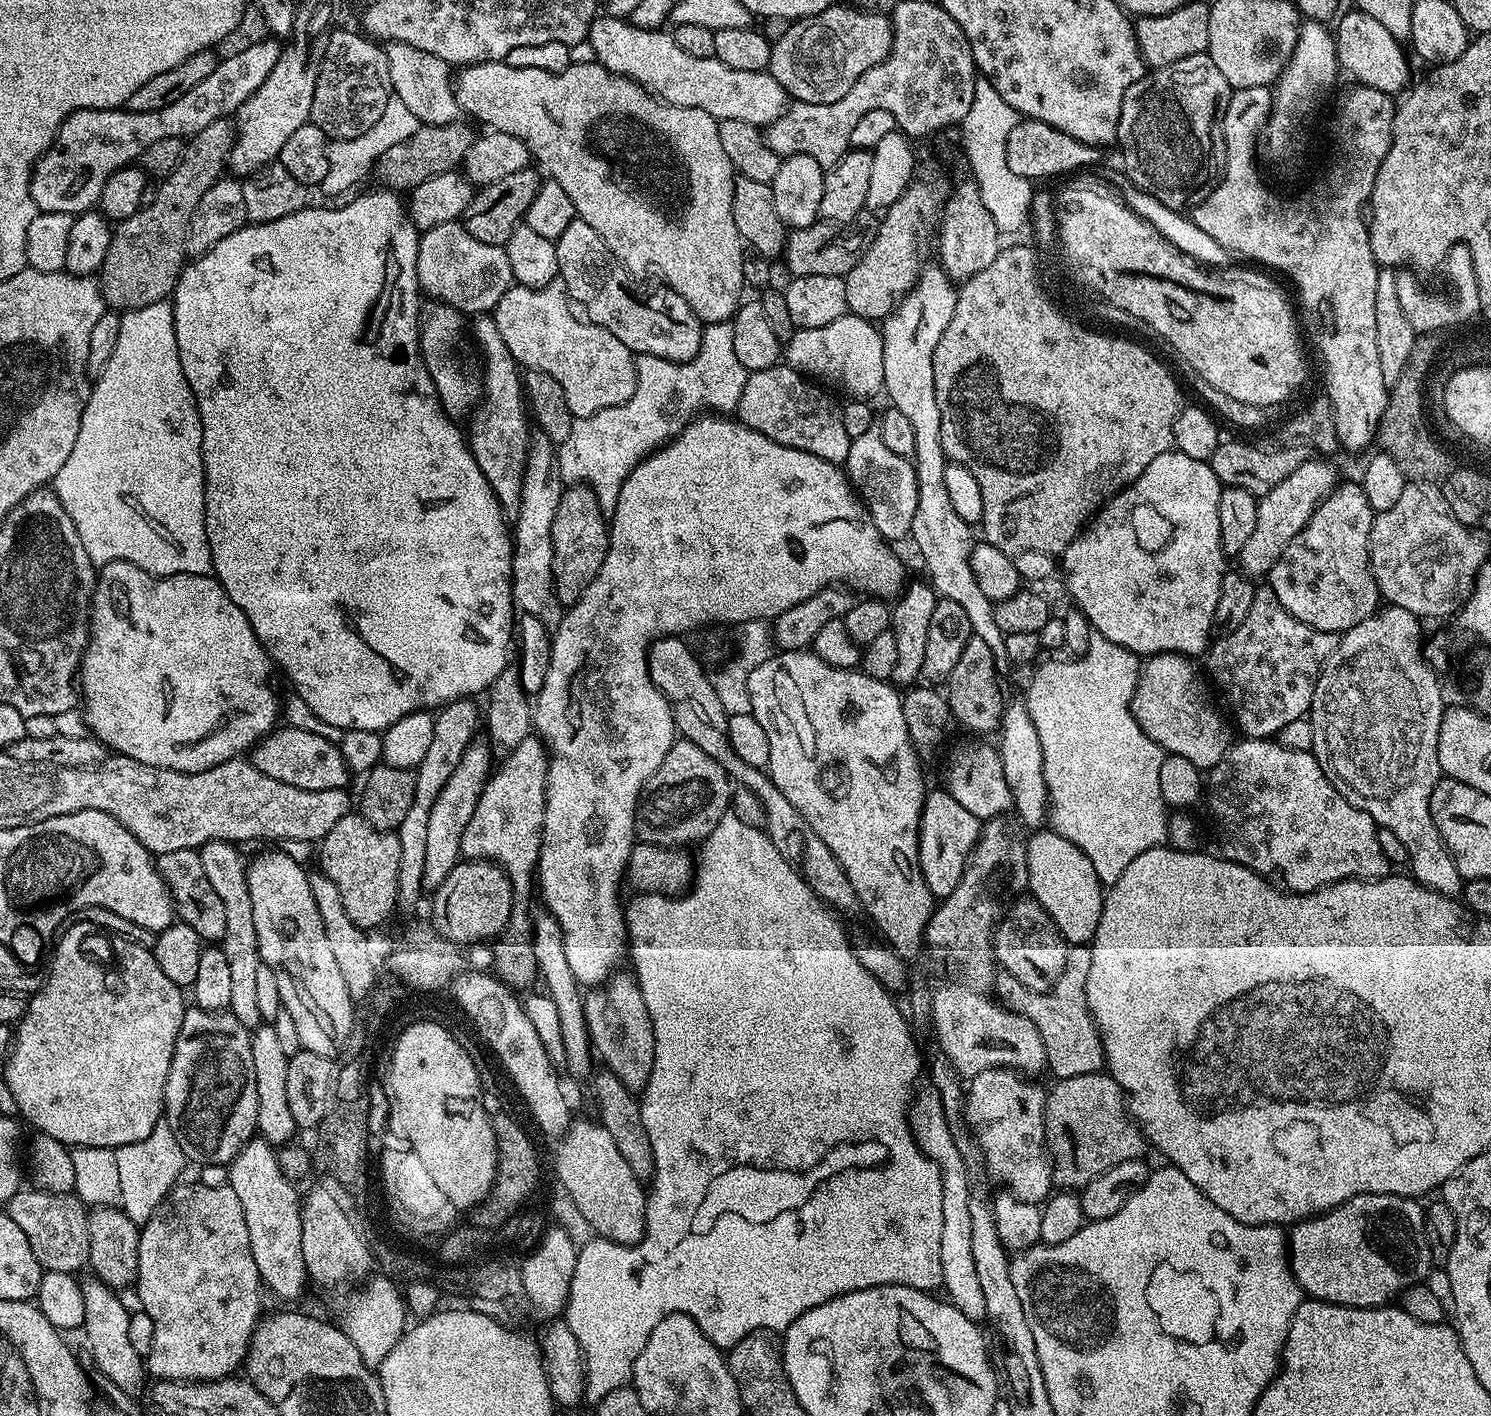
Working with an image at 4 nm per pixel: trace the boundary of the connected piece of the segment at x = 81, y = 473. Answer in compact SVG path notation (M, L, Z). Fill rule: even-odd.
M168 300L130 308L120 316L118 346L95 377L74 450L58 470L54 491L70 514L93 565L125 560L152 576L206 576L212 572L204 517L202 426L196 396L178 358L174 314Z

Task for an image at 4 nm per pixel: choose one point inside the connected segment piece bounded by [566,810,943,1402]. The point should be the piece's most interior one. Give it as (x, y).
(785, 1174)

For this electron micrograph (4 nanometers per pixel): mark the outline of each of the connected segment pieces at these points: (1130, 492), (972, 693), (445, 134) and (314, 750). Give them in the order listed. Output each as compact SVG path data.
M1175 450L1166 454L1158 454L1146 470L1136 480L1135 484L1124 488L1113 496L1085 527L1079 536L1070 542L1070 546L1062 554L1062 572L1064 568L1064 580L1068 583L1068 592L1073 596L1075 607L1079 608L1090 621L1094 631L1110 638L1118 646L1136 653L1141 658L1156 656L1162 652L1174 652L1180 656L1196 658L1209 647L1210 637L1214 629L1214 610L1218 607L1218 598L1222 590L1222 578L1226 571L1226 557L1222 550L1220 531L1218 530L1218 498L1220 497L1221 482L1214 474L1211 463L1198 458L1190 458L1190 454L1182 454Z
M972 636L962 649L947 679L944 681L945 700L950 706L953 721L974 732L997 731L1006 707L1002 702L1002 694L997 684L996 670L998 662L993 659L990 646L982 642L982 638Z
M421 124L414 134L410 134L410 138L406 138L406 142L394 142L394 146L377 158L374 165L374 177L380 183L377 185L404 194L426 182L426 178L459 169L463 165L466 150L470 150L477 137L477 133L472 132L473 125L468 124Z
M277 727L251 749L252 764L262 774L286 782L286 786L298 786L298 790L347 789L350 773L340 753L339 744L331 744L318 734L301 728Z

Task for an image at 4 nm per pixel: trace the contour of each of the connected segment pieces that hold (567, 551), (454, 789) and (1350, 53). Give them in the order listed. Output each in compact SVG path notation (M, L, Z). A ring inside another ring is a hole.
M586 484L565 487L560 494L558 514L554 514L552 537L554 538L554 586L561 604L571 606L594 582L598 570L608 553L610 531L606 512L600 509L601 497L595 496Z
M473 742L468 745L468 749L462 754L460 765L454 770L454 774L450 774L450 782L442 786L438 798L434 798L434 806L430 806L430 826L426 830L426 866L423 882L425 889L435 890L442 886L442 882L451 874L454 866L461 863L462 833L466 830L466 822L470 822L470 817L474 814L474 806L478 806L478 798L494 768L493 749L487 743L484 744Z
M1349 10L1339 17L1334 24L1336 38L1336 63L1353 77L1357 84L1365 84L1374 90L1389 94L1403 93L1408 84L1408 60L1404 57L1401 41L1382 22L1370 18L1370 14Z

